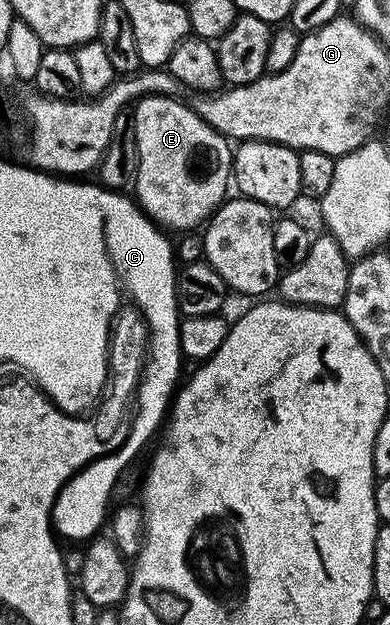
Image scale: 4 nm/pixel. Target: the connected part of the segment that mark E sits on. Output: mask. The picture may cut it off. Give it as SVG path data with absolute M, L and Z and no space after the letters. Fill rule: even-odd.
M146 95L132 107L134 132L138 146L138 171L132 184L138 206L147 220L153 221L167 232L186 233L197 223L203 224L222 206L227 198L227 187L232 177L232 147L226 136L212 129L195 113L193 106L182 104L183 100L168 95Z

